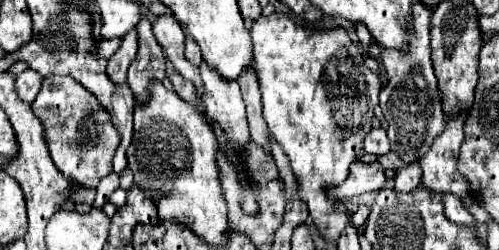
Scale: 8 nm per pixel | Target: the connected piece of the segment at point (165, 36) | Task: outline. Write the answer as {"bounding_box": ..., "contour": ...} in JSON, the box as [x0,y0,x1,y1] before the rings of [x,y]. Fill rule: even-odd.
{"bounding_box":[153,16,203,100],"contour":[[[157,16],[157,20],[153,22],[153,34],[157,38],[157,42],[161,44],[163,52],[167,54],[169,62],[173,64],[173,68],[187,80],[191,80],[197,88],[197,98],[201,100],[203,94],[203,82],[199,76],[199,68],[191,62],[187,62],[185,58],[185,34],[181,30],[181,26],[177,24],[177,20],[173,16]]]}

